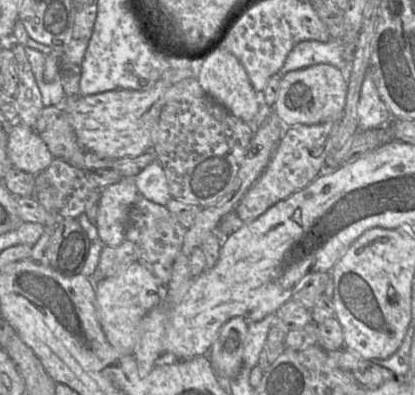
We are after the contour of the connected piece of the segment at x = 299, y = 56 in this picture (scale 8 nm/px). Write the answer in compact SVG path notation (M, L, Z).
M331 39L328 42L317 40L301 41L289 52L279 73L282 77L289 71L307 68L317 64L330 64L338 68L348 82L353 61L344 58L345 45L342 39Z

